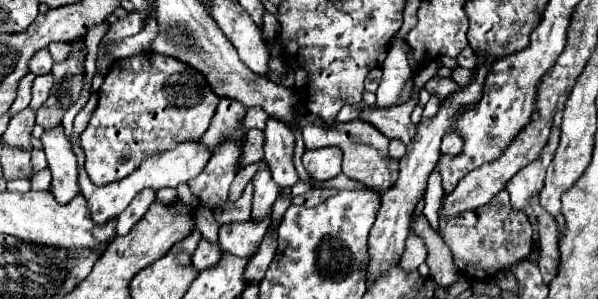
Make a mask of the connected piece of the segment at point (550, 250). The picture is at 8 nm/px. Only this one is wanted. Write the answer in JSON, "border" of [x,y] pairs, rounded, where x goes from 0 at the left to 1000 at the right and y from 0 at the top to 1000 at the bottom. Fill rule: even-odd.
{"border":[[[893,659],[893,672],[890,672],[890,699],[893,699],[893,719],[900,726],[900,779],[903,779],[900,893],[910,926],[910,946],[920,946],[936,900],[933,759],[930,759],[930,739],[916,712],[906,712],[906,692],[900,686],[900,659]]]}

